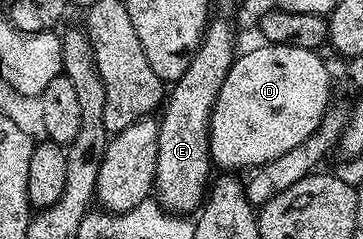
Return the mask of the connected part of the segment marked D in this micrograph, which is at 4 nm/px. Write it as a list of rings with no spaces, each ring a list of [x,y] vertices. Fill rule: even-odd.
[[[260,43],[257,49],[243,53],[233,60],[226,75],[226,83],[222,83],[218,91],[216,106],[212,109],[212,122],[208,128],[211,164],[221,165],[224,171],[259,167],[270,163],[270,159],[278,159],[278,155],[286,155],[286,151],[294,151],[298,143],[302,143],[320,126],[320,121],[330,108],[328,69],[317,50]]]

